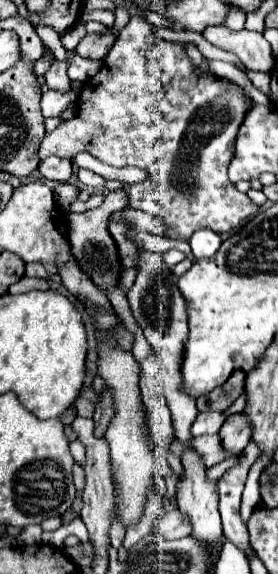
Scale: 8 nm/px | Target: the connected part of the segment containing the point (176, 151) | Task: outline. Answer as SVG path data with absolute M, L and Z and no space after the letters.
M136 16L120 32L112 50L104 58L100 72L84 84L78 96L76 116L44 136L40 144L40 160L52 154L74 158L80 152L90 152L94 158L116 168L138 166L150 174L150 180L132 186L124 184L130 206L162 218L168 224L170 238L188 240L192 232L200 228L210 228L218 234L230 232L258 212L258 206L228 180L236 130L240 128L240 122L244 122L244 110L248 110L244 98L250 98L244 88L228 78L214 78L212 74L196 70L192 62L188 62L188 54L184 54L184 44L156 38L154 28Z

